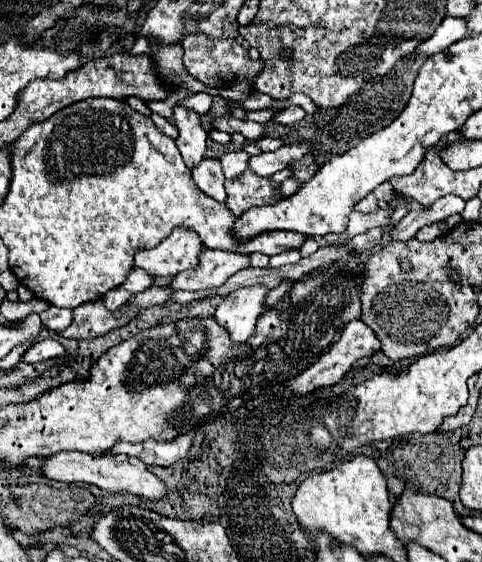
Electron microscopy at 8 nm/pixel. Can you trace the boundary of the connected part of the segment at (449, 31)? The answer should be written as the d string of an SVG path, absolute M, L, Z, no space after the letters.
M448 16L442 26L438 26L436 34L432 38L428 38L426 42L422 42L416 52L418 54L426 54L426 56L432 56L432 54L438 54L438 52L444 52L450 44L458 42L466 38L466 20L464 18L454 18L454 16Z

